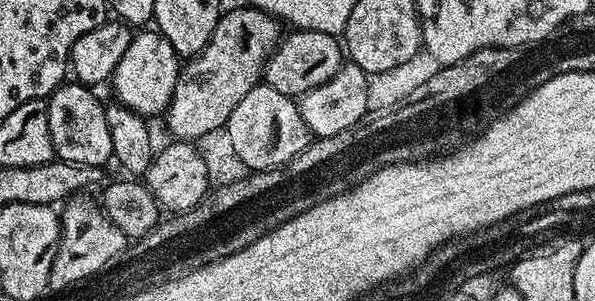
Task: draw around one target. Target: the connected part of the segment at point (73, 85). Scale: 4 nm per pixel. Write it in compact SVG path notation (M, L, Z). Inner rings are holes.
M77 81L63 82L50 96L48 109L48 129L52 133L52 145L57 158L75 163L78 167L107 166L114 159L112 135L109 133L106 108L103 101L93 95L89 86Z

